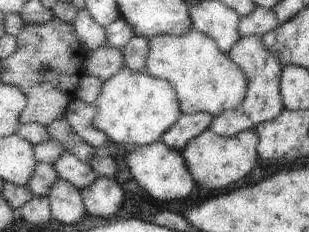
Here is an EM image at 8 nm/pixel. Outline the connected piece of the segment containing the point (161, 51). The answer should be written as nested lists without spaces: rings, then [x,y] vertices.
[[[191,29],[187,34],[177,36],[160,34],[151,37],[149,43],[150,54],[143,71],[174,85],[182,114],[211,113],[215,116],[243,102],[248,83],[245,74],[207,33]]]

